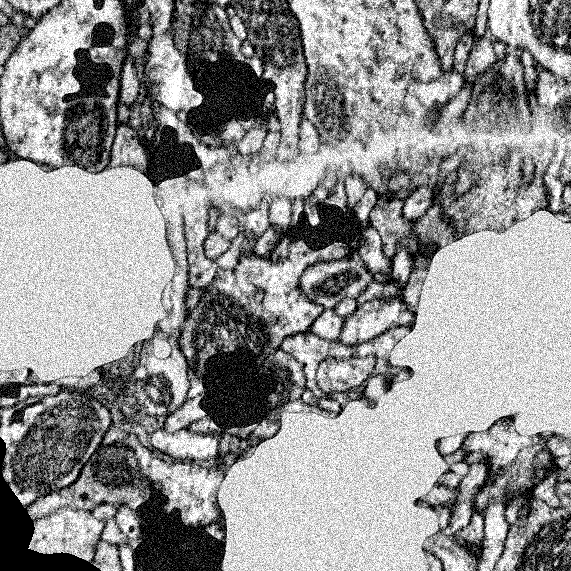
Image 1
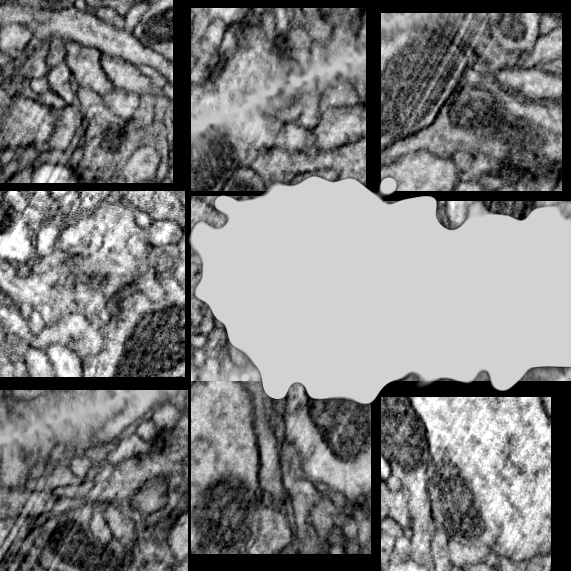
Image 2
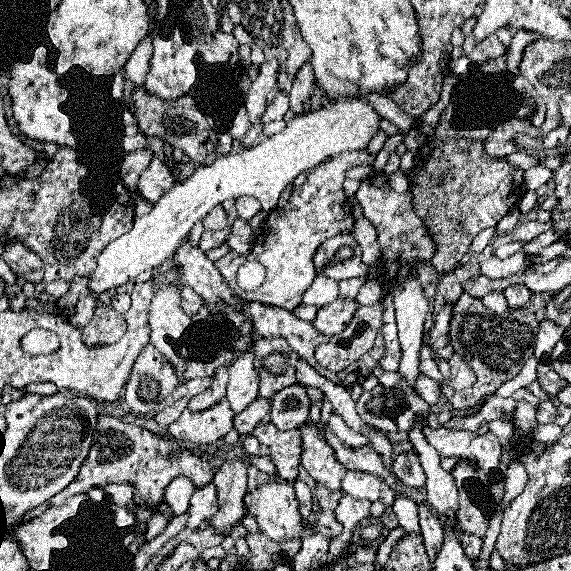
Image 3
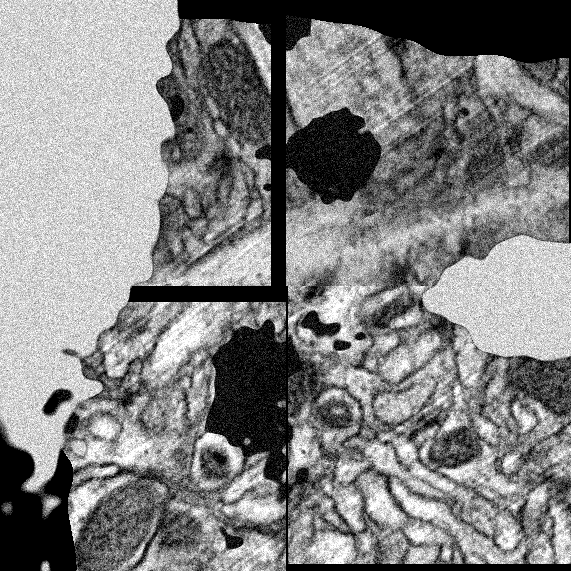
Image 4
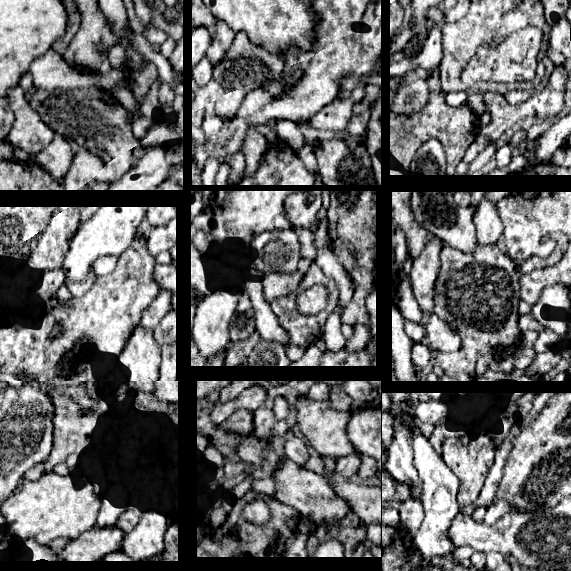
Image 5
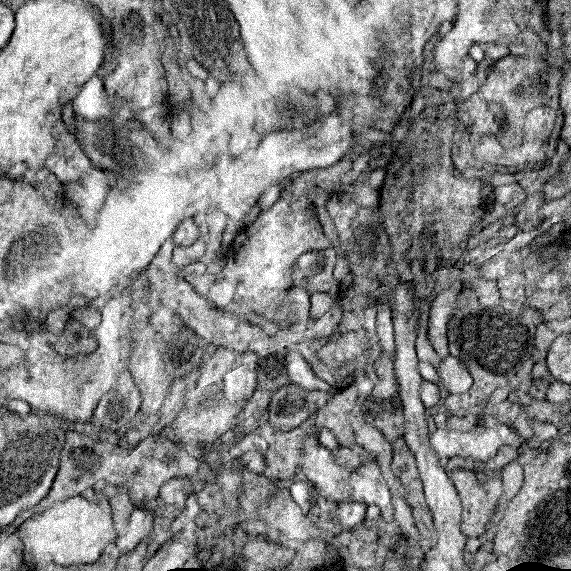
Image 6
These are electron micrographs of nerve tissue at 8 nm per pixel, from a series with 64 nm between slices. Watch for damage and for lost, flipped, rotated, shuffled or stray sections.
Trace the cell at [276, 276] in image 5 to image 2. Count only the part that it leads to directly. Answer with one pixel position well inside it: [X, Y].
[341, 127]

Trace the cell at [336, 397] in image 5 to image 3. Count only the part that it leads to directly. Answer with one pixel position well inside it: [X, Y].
[362, 459]

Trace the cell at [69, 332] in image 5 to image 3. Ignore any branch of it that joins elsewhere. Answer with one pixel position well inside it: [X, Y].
[100, 373]

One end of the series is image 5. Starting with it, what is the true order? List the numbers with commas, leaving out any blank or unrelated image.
5, 6, 3, 4, 1, 2

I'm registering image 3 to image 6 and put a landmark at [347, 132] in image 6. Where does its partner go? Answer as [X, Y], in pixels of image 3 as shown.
[376, 116]

